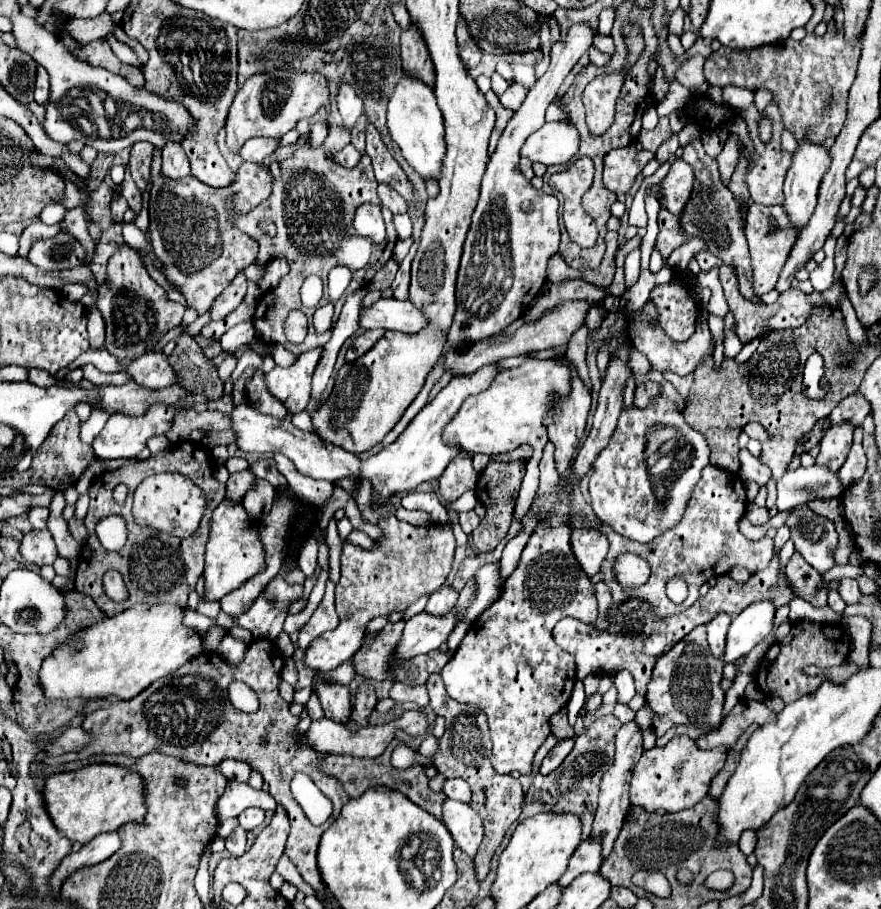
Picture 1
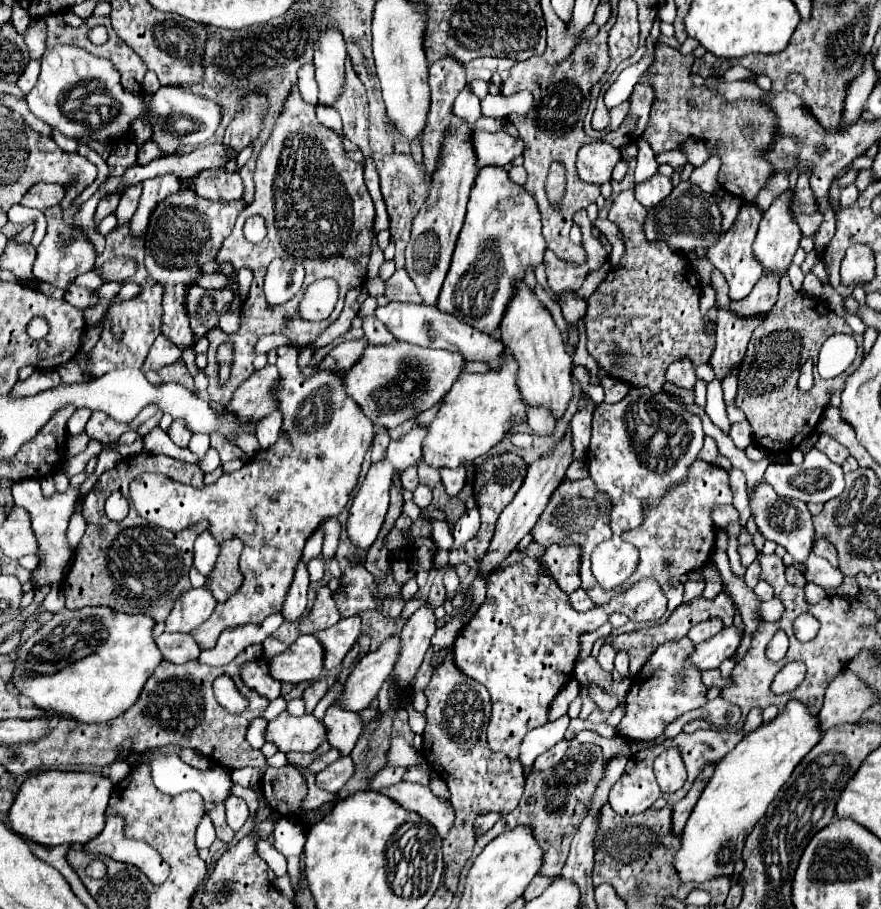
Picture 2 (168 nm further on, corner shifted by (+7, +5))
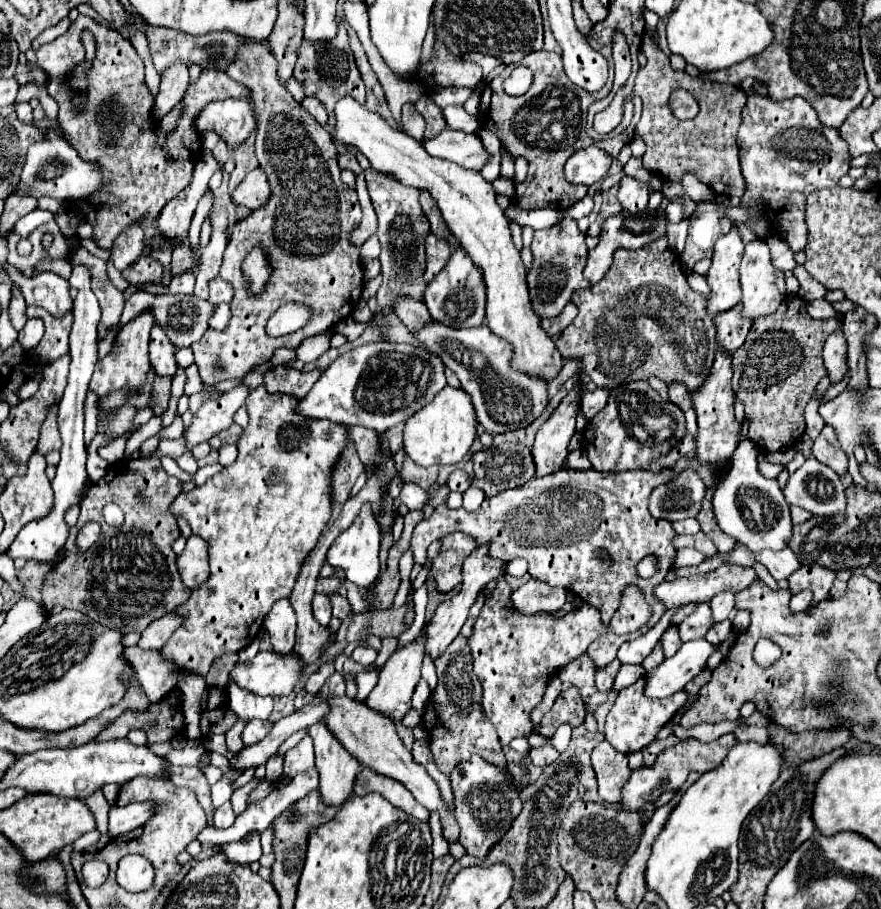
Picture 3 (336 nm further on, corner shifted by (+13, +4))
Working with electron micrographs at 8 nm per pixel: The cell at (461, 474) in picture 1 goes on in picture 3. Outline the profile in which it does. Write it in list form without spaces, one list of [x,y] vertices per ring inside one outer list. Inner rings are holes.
[[[465,469],[453,471],[453,473],[449,475],[449,481],[447,481],[449,489],[451,489],[451,491],[459,491],[459,493],[463,493],[471,483],[473,483],[473,479],[469,477],[469,473],[467,473]]]

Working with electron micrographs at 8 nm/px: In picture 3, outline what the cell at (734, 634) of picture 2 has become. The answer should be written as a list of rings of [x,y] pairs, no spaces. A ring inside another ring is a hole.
[[[705,639],[683,643],[673,657],[667,657],[659,667],[645,675],[645,697],[661,699],[681,691],[695,675],[705,669],[713,649],[715,647]]]

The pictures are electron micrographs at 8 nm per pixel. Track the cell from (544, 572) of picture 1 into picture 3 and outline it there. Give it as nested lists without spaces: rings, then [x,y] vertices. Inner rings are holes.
[[[505,577],[497,579],[497,587],[485,601],[475,621],[473,635],[469,637],[475,663],[473,669],[483,683],[483,711],[495,725],[503,745],[509,745],[509,741],[515,737],[527,737],[533,731],[529,713],[541,701],[549,679],[557,675],[561,667],[583,655],[601,633],[633,633],[641,629],[651,615],[651,607],[647,607],[645,599],[641,599],[641,591],[635,585],[627,586],[619,611],[611,619],[611,625],[605,625],[599,611],[588,603],[584,603],[575,613],[567,613],[563,619],[555,619],[553,615],[529,619],[529,615],[517,615],[513,607],[509,607],[509,595],[511,589]]]

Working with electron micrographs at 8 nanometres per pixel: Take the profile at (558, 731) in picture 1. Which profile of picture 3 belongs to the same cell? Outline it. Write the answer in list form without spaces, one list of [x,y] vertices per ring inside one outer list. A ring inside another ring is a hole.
[[[603,741],[592,751],[591,763],[597,773],[601,799],[611,805],[621,803],[621,787],[631,775],[627,767],[627,755],[615,751],[607,741]]]

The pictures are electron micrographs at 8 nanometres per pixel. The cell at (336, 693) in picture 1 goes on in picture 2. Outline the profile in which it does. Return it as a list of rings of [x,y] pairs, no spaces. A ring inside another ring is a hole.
[[[335,702],[327,708],[323,724],[329,728],[327,732],[329,744],[333,748],[339,748],[343,756],[349,756],[363,730],[361,716],[357,712],[343,708],[339,702]]]

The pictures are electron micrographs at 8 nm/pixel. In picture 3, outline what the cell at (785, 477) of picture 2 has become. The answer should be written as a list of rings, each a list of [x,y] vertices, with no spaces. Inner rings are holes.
[[[813,457],[789,477],[783,495],[789,505],[797,505],[811,515],[845,515],[847,497],[839,475]]]

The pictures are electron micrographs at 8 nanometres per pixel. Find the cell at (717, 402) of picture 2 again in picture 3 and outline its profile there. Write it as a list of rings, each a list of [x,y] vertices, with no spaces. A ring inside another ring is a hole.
[[[741,441],[733,453],[733,463],[725,471],[725,479],[715,489],[713,495],[713,515],[723,533],[731,535],[737,543],[749,547],[751,551],[763,549],[785,549],[793,529],[789,505],[777,485],[777,479],[765,479],[757,467],[757,447],[753,441]]]

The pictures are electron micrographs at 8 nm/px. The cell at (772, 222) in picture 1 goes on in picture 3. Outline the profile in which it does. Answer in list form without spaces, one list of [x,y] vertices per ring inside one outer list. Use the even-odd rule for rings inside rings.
[[[733,227],[727,235],[717,239],[715,253],[711,257],[711,267],[705,275],[711,293],[707,297],[707,313],[715,317],[715,313],[729,311],[741,299],[741,285],[737,283],[737,267],[743,257],[743,241]]]

